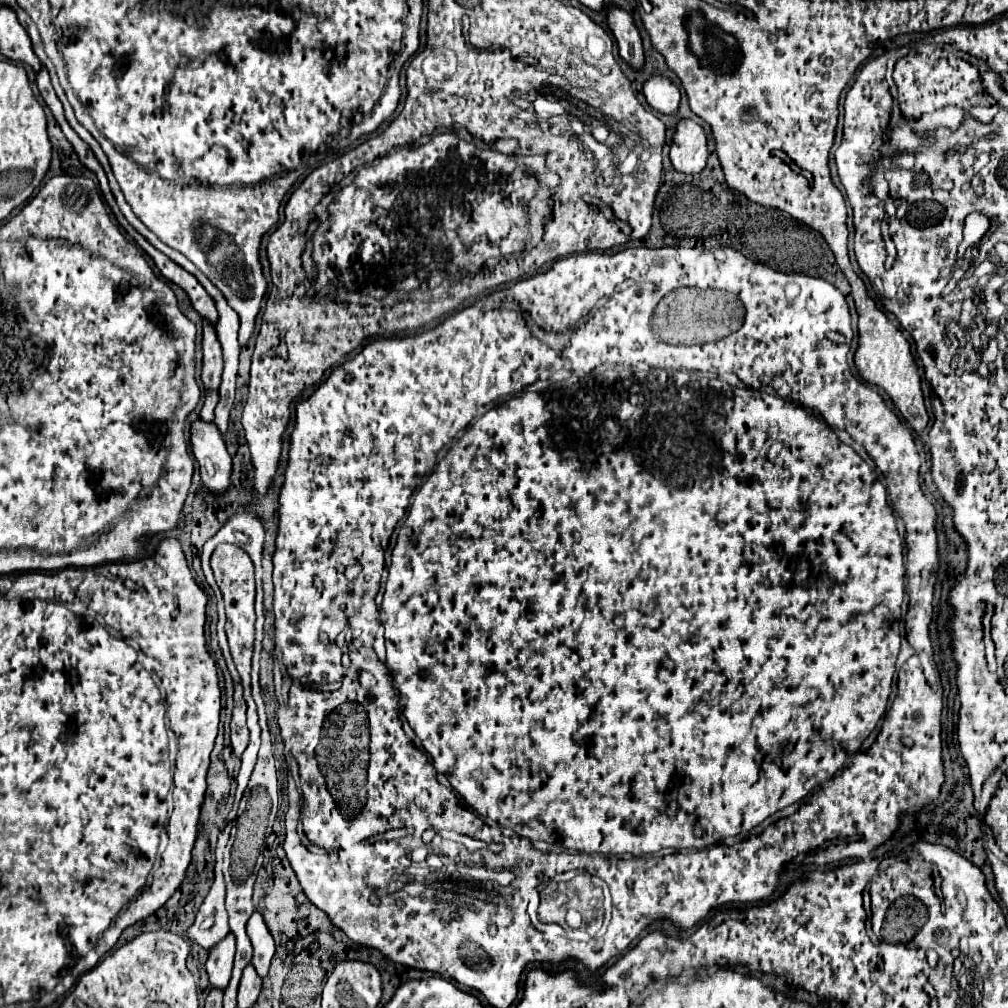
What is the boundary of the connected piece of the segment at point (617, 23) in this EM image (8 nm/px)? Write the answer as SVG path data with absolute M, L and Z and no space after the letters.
M609 5L607 11L607 23L609 29L613 31L613 37L617 39L617 47L619 47L619 55L621 59L635 71L643 69L645 65L645 57L643 57L643 45L641 45L641 35L633 23L631 13Z

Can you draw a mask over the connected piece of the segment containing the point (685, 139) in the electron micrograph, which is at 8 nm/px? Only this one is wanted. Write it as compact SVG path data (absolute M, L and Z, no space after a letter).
M681 119L677 123L677 131L671 143L673 167L679 173L695 175L707 167L707 159L709 159L709 147L705 129L691 119Z

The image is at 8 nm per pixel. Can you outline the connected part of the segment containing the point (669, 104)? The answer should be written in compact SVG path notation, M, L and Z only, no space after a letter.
M653 75L645 87L643 87L643 93L645 93L645 99L647 103L663 113L663 115L675 115L677 109L679 109L679 89L667 79L667 77L659 77L659 75Z

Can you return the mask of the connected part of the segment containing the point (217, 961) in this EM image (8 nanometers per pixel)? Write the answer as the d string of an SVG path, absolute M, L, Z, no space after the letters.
M227 935L221 939L211 951L207 959L207 973L209 973L209 983L213 987L225 989L229 979L231 979L231 969L233 969L233 957L235 957L235 935Z

